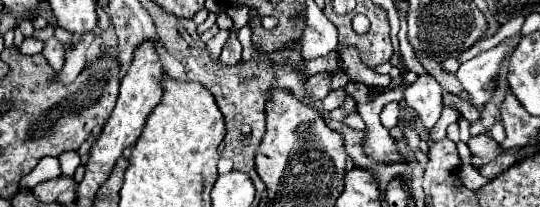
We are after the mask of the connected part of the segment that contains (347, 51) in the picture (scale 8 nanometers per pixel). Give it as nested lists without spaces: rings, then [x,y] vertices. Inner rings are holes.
[[[343,46],[341,52],[341,60],[343,60],[343,70],[349,74],[349,78],[353,82],[363,82],[367,86],[389,86],[391,78],[389,76],[381,76],[375,70],[371,70],[359,56],[357,48],[351,46]]]

